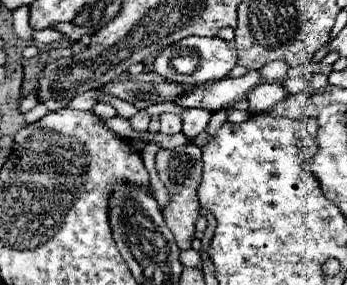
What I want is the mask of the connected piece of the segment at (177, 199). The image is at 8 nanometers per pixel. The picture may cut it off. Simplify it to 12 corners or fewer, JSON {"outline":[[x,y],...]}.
{"outline":[[201,148],[157,152],[165,224],[189,248],[201,214]]}

